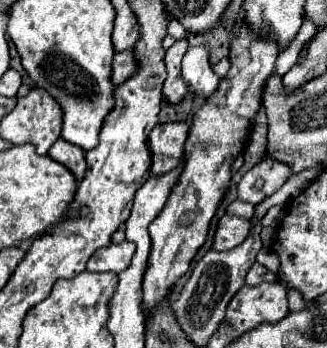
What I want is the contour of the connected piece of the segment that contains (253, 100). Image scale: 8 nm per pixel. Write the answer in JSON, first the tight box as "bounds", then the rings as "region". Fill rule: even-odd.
{"bounds":[143,25,279,313],"region":[[[245,25],[231,43],[231,69],[223,77],[219,89],[195,113],[185,143],[185,169],[169,197],[161,215],[151,223],[151,255],[143,279],[143,311],[149,313],[165,295],[171,293],[175,281],[189,269],[197,249],[205,243],[209,221],[225,195],[229,179],[243,165],[239,151],[247,145],[249,125],[261,103],[261,89],[275,71],[279,45],[273,39],[255,39]]]}

